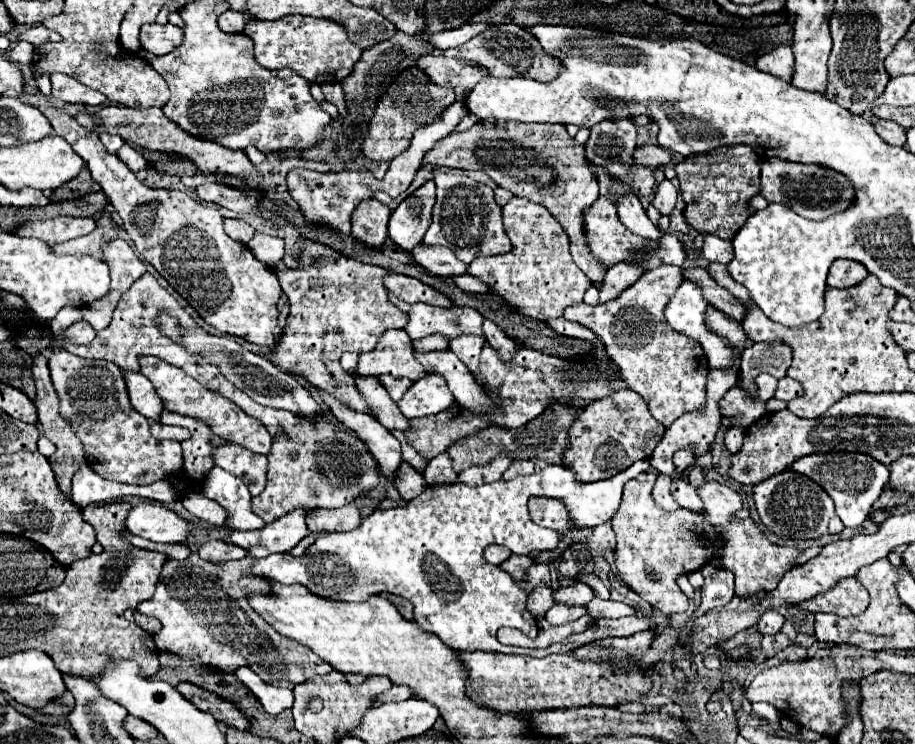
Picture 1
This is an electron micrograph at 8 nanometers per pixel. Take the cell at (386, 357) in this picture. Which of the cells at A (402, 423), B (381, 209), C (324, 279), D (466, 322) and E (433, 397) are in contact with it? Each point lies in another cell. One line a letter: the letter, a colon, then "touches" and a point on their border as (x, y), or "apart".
A: touches (368, 376)
B: apart
C: touches (379, 339)
D: touches (408, 334)
E: touches (419, 378)

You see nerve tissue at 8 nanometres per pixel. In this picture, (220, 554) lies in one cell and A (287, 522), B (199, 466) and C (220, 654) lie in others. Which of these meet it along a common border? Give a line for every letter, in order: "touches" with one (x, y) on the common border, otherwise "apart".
A: touches (234, 545)
B: apart
C: touches (217, 563)

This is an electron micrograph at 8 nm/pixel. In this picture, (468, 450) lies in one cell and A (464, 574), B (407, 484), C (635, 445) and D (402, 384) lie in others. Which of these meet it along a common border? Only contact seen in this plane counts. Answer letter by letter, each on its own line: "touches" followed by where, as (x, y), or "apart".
A: touches (552, 463)
B: apart
C: touches (566, 435)
D: apart

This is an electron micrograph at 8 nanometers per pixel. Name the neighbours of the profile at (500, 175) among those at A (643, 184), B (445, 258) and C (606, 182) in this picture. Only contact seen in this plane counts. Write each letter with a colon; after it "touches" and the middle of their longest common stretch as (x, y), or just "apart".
A: touches (584, 154)
B: apart
C: touches (595, 178)

